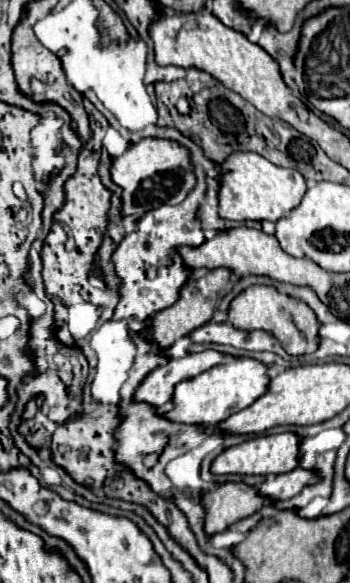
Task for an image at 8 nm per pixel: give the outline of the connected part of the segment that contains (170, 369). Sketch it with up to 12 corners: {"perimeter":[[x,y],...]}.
{"perimeter":[[217,351],[189,353],[155,367],[135,403],[163,407],[181,381],[223,361]]}

